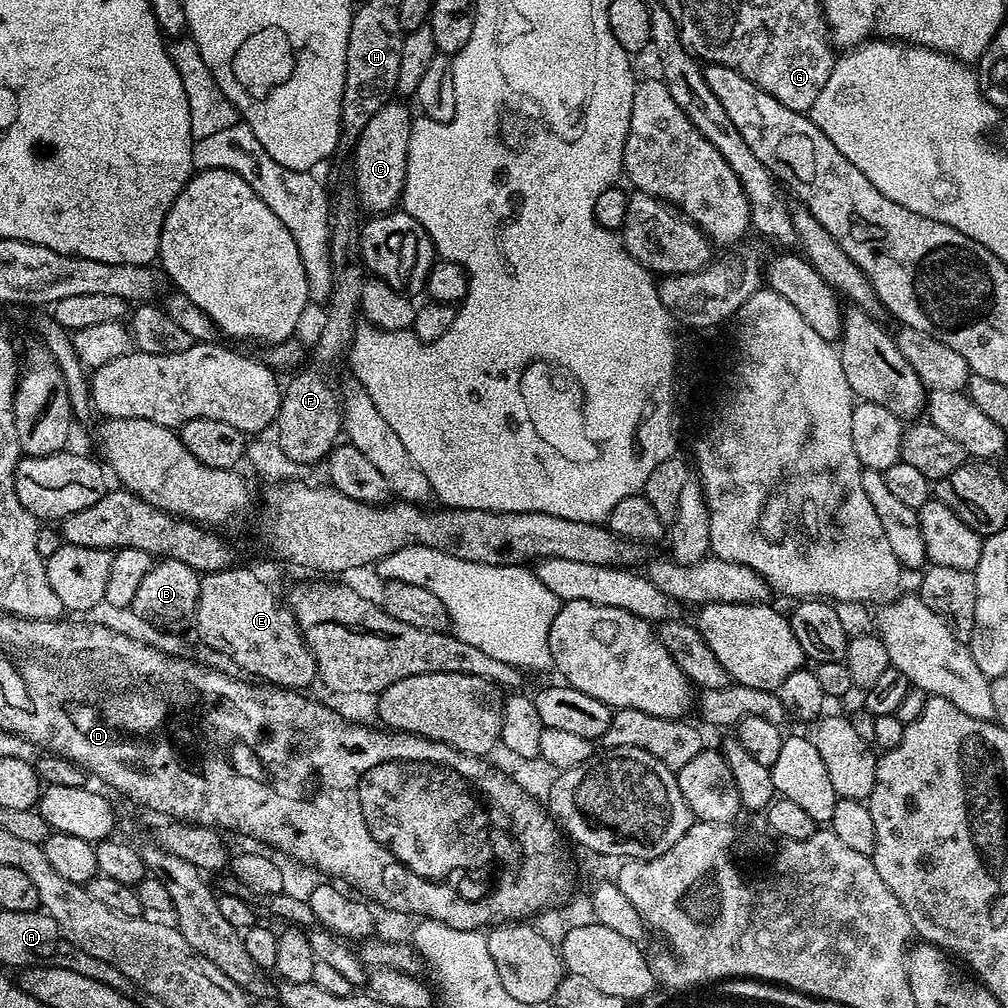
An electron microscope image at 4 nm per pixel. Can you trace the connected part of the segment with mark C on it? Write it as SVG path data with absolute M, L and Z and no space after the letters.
M389 102L381 106L370 122L360 132L354 151L356 158L356 198L368 214L383 214L393 211L401 203L408 165L408 139L414 113L404 104Z

